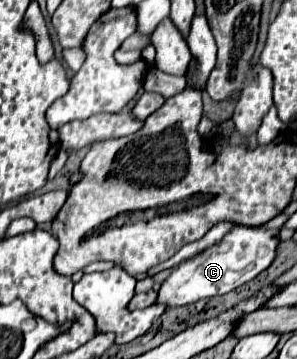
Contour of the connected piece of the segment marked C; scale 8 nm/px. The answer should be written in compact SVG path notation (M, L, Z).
M235 227L219 243L215 243L213 247L205 249L203 253L181 263L163 281L155 303L167 305L167 307L189 305L189 303L195 303L205 297L229 293L229 291L237 289L239 285L255 279L275 259L275 249L279 243L277 233L279 231L267 231L267 229L255 229L255 227Z

